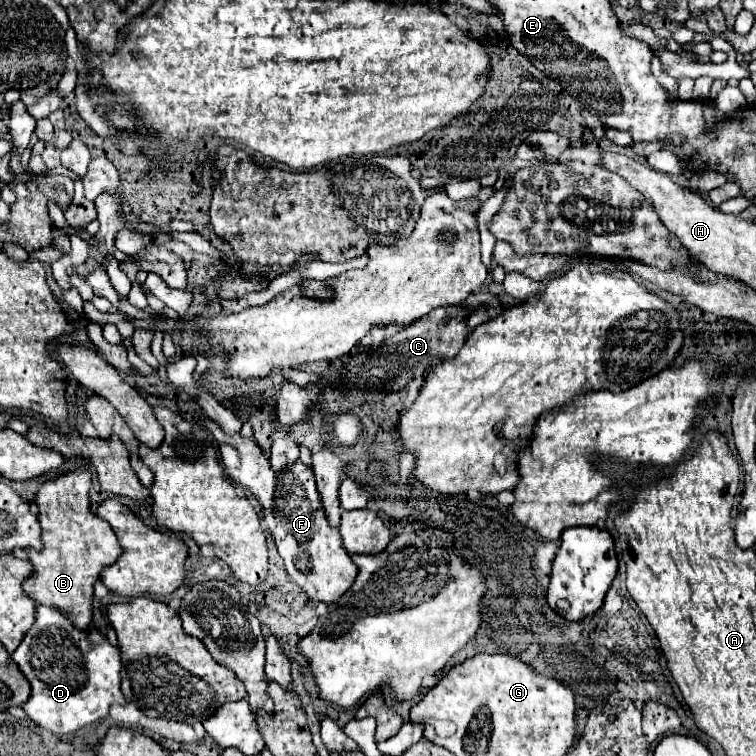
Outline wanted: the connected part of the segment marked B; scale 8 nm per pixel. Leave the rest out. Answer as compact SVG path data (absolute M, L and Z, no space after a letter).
M78 467L74 473L60 475L46 481L38 495L38 521L42 527L42 551L28 549L30 563L34 565L34 577L24 581L24 591L38 605L50 605L70 617L72 625L86 629L92 625L92 601L94 583L102 569L112 565L120 557L120 545L104 519L98 519L90 509L90 471Z

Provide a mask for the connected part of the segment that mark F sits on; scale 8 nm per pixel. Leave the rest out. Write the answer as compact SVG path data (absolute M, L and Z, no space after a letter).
M298 461L290 469L282 471L276 481L274 539L278 553L286 563L290 579L298 587L302 587L312 601L322 601L330 605L350 589L358 575L358 569L346 549L342 549L342 537L338 537L338 529L330 529L326 521L312 469Z

